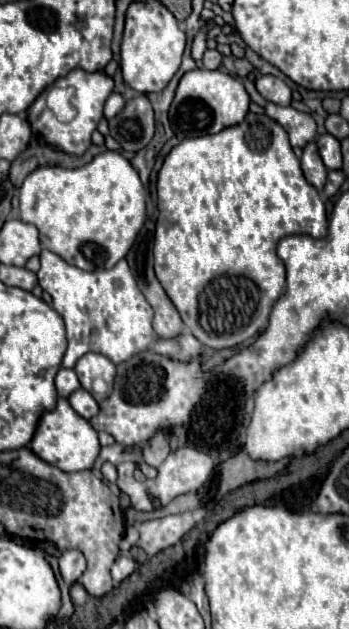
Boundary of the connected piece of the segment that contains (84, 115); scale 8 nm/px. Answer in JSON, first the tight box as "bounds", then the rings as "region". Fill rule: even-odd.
{"bounds":[27,68,113,154],"region":[[[75,68],[67,76],[63,76],[63,80],[57,80],[57,82],[63,82],[63,86],[67,86],[67,88],[71,86],[75,90],[75,96],[70,100],[74,109],[77,110],[75,120],[59,122],[55,118],[55,114],[47,108],[45,98],[47,98],[50,87],[46,88],[45,92],[41,92],[39,98],[31,104],[31,108],[27,110],[27,118],[31,120],[31,128],[35,128],[35,134],[39,134],[47,144],[51,144],[63,152],[69,152],[69,154],[83,154],[91,144],[93,130],[97,128],[99,120],[103,118],[103,104],[105,104],[107,96],[113,92],[113,80],[105,72],[85,72],[81,68]]]}

